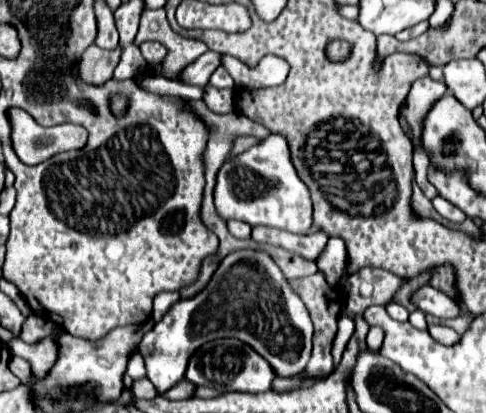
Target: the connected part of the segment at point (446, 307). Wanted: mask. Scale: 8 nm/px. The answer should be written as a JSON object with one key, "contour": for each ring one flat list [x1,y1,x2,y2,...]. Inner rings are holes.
{"contour":[[431,287,417,289,411,295,411,303,425,315,433,315,437,319,453,319,461,315,455,301,451,301,445,293,439,293,437,289,431,289]]}

